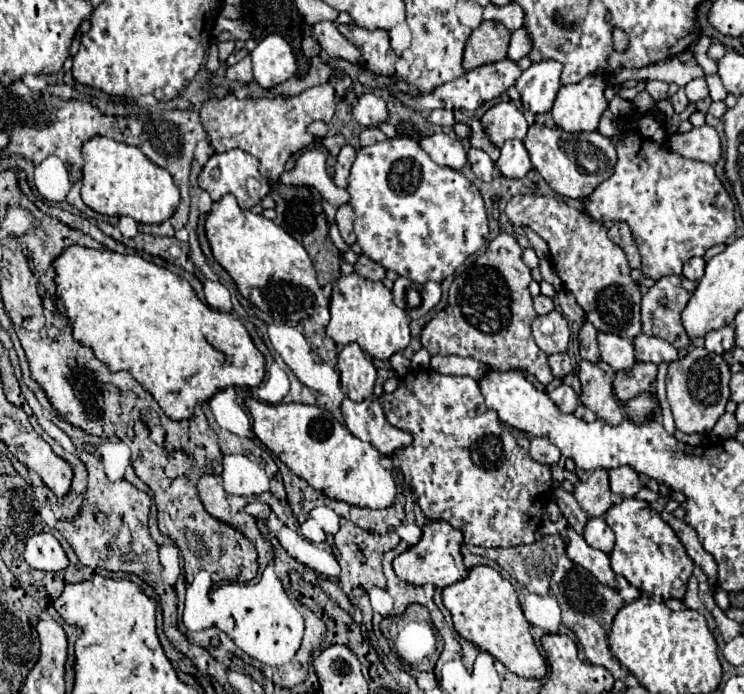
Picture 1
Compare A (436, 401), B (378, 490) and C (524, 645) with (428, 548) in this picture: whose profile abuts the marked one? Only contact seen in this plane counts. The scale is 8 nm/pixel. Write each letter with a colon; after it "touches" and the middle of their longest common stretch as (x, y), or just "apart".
A: touches (451, 527)
B: apart
C: touches (457, 581)

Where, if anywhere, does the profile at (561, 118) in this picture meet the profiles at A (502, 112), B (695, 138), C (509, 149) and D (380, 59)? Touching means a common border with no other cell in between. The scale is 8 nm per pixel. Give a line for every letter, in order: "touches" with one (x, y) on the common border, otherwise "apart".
A: apart
B: apart
C: apart
D: apart

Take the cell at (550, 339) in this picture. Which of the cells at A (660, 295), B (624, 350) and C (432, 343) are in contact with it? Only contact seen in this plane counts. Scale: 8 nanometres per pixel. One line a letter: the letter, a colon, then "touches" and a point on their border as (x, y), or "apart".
A: apart
B: apart
C: touches (535, 340)

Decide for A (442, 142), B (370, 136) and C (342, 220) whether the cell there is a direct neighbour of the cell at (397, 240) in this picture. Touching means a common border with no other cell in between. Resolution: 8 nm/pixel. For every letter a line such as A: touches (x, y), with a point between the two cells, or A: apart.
A: touches (433, 159)
B: touches (373, 143)
C: touches (352, 221)

